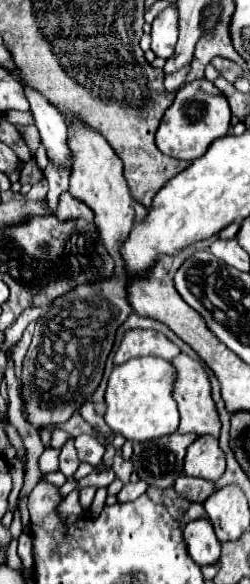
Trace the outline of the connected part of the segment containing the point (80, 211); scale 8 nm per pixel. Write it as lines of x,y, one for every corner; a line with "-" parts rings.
65,192
59,200
59,208
55,212
55,216
59,220
75,220
75,218
85,218
87,222
93,222
93,212
79,200
75,200
73,196
69,196
69,192

